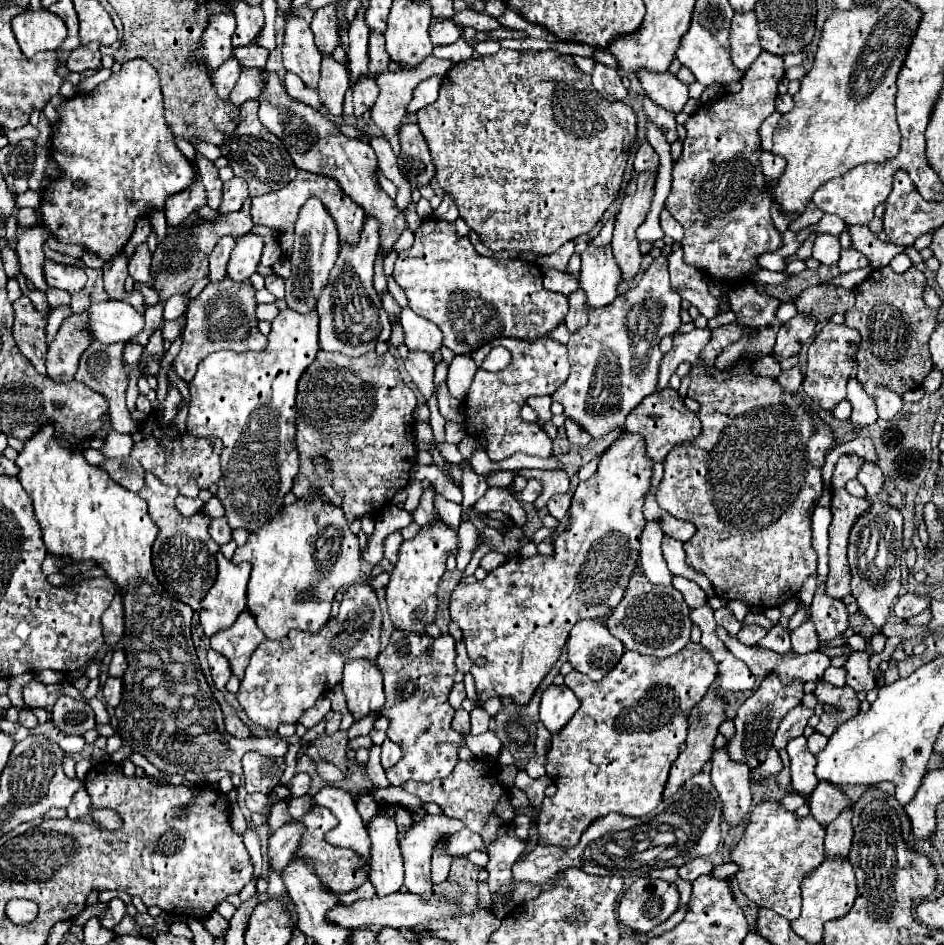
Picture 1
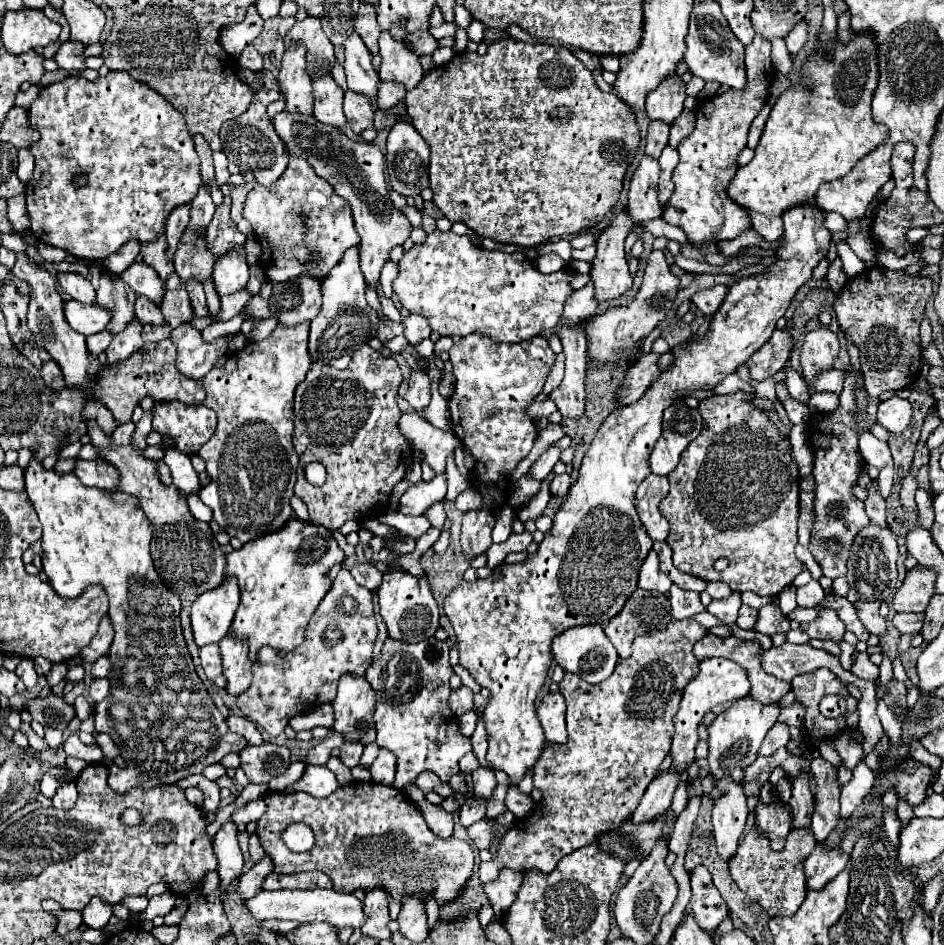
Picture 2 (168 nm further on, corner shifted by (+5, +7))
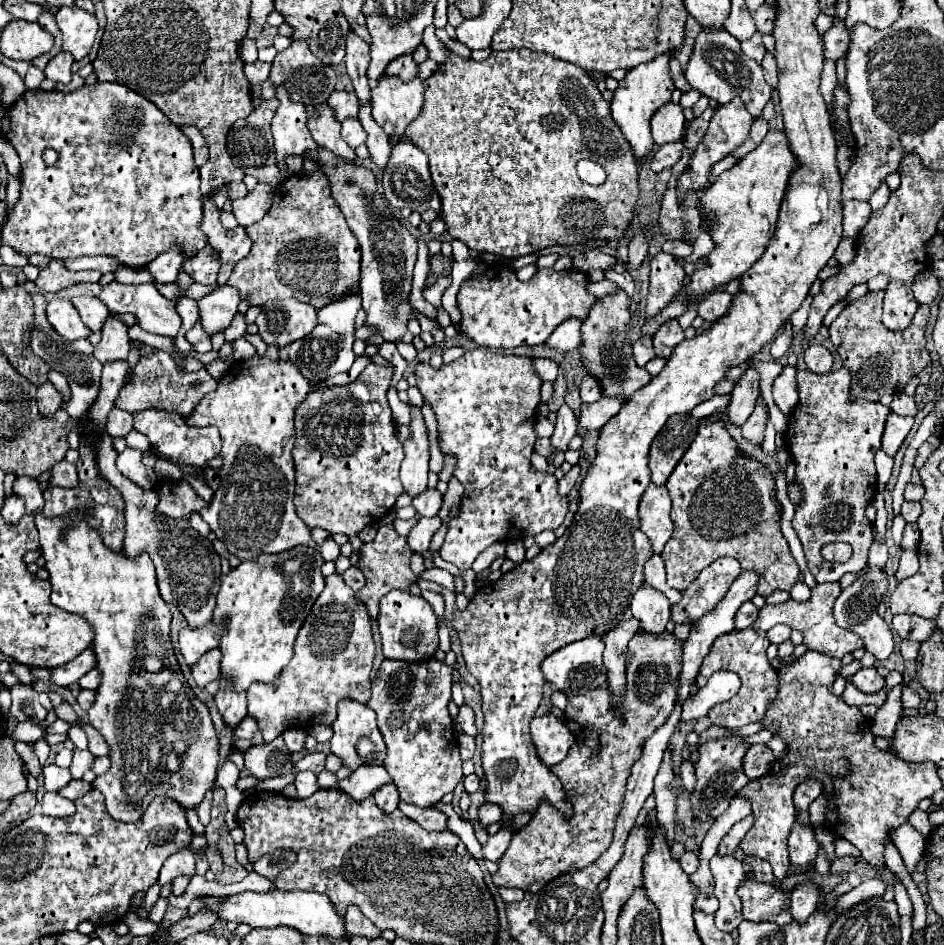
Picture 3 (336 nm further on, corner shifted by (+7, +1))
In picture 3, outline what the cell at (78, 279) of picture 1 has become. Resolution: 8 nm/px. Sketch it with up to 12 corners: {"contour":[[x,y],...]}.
{"contour":[[74,297],[84,325],[98,331],[110,315],[98,297]]}

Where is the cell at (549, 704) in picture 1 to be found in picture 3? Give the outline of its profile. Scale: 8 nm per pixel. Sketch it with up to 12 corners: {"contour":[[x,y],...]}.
{"contour":[[552,713],[534,717],[530,735],[546,767],[574,745],[568,725]]}

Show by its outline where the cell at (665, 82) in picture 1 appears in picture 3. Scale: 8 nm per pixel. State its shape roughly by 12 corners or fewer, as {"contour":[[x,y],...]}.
{"contour":[[668,103],[652,117],[656,145],[680,141],[686,117]]}

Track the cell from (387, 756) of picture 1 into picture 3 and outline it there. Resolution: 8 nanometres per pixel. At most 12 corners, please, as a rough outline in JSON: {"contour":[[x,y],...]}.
{"contour":[[384,785],[374,799],[384,813],[392,813],[400,803],[396,785]]}

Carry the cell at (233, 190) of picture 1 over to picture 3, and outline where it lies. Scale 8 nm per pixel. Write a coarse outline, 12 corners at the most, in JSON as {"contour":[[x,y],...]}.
{"contour":[[208,245],[184,261],[184,273],[202,285],[214,285],[220,269]]}

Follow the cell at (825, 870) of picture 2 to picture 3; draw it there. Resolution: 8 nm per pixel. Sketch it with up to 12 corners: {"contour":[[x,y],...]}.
{"contour":[[814,883],[798,885],[790,895],[796,923],[816,911],[820,891]]}

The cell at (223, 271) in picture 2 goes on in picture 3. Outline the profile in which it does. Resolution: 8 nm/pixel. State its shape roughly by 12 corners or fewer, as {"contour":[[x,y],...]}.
{"contour":[[218,285],[198,301],[204,333],[214,335],[232,323],[240,295]]}

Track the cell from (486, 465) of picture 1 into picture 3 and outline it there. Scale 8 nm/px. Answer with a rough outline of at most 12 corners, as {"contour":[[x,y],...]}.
{"contour":[[426,489],[412,505],[422,517],[434,517],[442,505],[438,489]]}

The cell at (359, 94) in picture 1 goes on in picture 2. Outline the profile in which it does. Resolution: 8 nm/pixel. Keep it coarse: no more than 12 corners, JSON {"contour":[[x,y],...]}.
{"contour":[[348,89],[344,113],[352,131],[374,121],[372,99]]}

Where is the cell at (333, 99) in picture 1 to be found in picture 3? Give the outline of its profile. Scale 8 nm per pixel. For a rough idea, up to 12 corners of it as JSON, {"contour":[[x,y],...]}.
{"contour":[[328,105],[308,119],[312,139],[346,163],[356,163],[354,149],[340,137],[340,123]]}

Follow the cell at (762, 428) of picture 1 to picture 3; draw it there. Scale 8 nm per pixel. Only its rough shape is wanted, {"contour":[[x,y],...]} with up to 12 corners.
{"contour":[[702,421],[666,483],[666,583],[718,557],[790,591],[774,479]]}

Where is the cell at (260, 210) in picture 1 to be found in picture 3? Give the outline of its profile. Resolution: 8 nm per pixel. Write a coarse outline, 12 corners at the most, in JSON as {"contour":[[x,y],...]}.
{"contour":[[324,175],[246,227],[228,279],[250,307],[358,293],[360,245]]}

